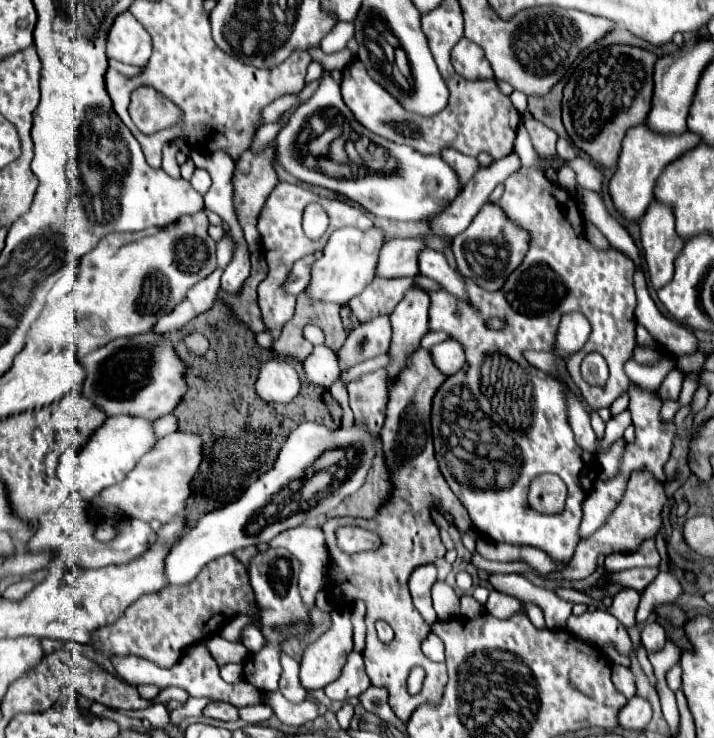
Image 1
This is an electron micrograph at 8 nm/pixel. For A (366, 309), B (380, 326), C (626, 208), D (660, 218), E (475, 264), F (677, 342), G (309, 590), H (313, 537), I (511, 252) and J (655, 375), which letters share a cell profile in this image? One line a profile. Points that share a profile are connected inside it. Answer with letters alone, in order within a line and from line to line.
A
B
C
D
E I
F
G H
J

